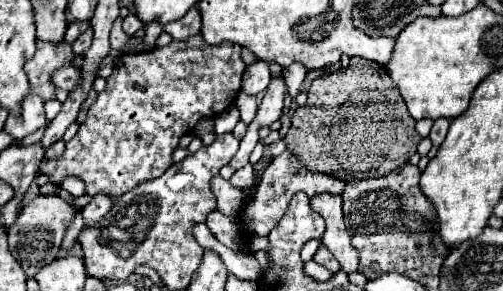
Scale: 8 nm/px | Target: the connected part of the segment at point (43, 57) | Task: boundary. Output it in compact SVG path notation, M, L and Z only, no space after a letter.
M37 40L37 50L33 58L25 64L25 74L31 84L31 92L39 94L43 100L55 98L55 86L51 84L49 76L53 70L61 66L69 66L73 62L73 52L71 44L61 42L61 44L47 44Z

